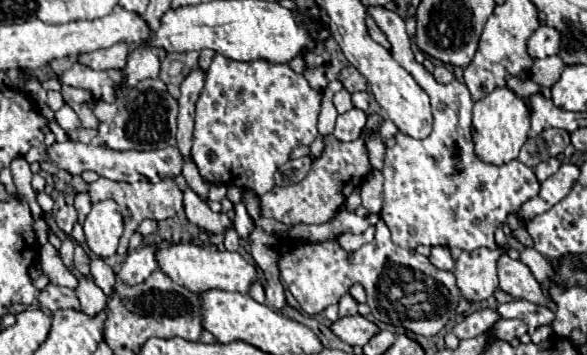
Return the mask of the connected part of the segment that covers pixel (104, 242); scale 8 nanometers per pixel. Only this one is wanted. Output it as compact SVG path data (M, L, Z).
M113 199L95 203L83 223L83 229L87 245L97 257L107 259L115 255L119 239L123 235L123 215L119 211L119 205Z

